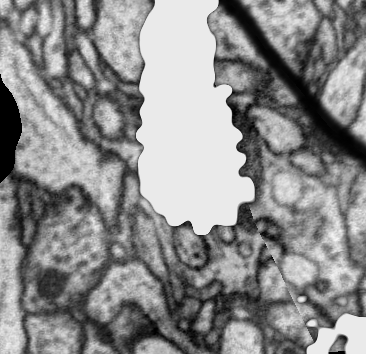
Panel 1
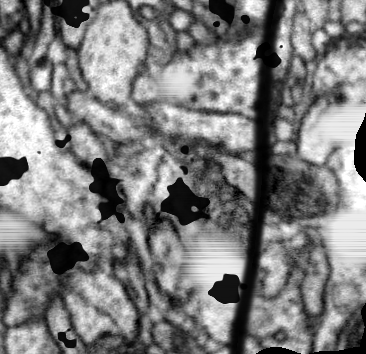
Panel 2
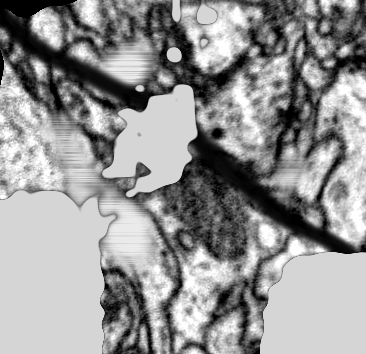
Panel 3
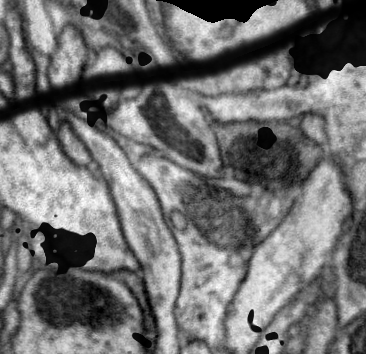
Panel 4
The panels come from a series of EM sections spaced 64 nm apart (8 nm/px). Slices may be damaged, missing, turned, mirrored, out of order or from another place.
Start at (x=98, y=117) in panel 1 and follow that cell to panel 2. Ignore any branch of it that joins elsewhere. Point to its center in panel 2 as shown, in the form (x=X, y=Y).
(x=86, y=145)

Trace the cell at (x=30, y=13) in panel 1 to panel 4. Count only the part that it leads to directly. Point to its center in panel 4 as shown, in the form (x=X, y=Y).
(x=4, y=82)

